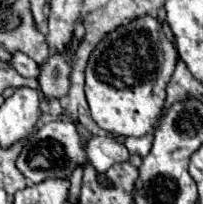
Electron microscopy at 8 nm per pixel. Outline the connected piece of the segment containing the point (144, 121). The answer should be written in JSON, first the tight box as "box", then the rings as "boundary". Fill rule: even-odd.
{"box":[86,18,176,136],"boundary":[[[136,18],[128,26],[110,32],[92,52],[86,66],[86,100],[94,122],[114,136],[144,136],[150,132],[160,116],[160,106],[166,98],[166,86],[176,66],[176,48],[162,32],[156,18]],[[132,46],[160,46],[164,62],[156,80],[136,82],[132,76]]]}

